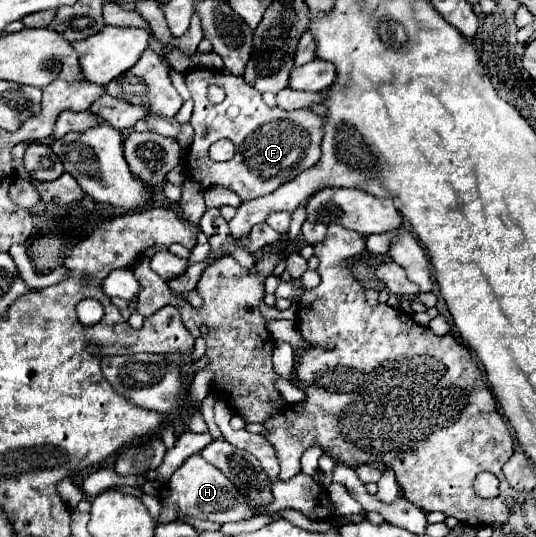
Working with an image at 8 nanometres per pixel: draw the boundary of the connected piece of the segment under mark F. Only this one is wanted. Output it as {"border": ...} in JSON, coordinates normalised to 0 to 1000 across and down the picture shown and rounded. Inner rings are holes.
{"border":[[[375,127],[347,136],[343,143],[362,184],[362,210],[354,222],[362,236],[362,263],[343,300],[354,311],[354,318],[343,318],[351,333],[362,333],[381,352],[403,345],[425,348],[444,359],[451,374],[466,374],[515,356],[526,341],[552,333],[563,318],[593,304],[601,289],[597,266],[604,251],[601,236],[608,229],[604,218],[578,203],[530,207],[522,199],[500,199],[485,173],[474,169],[474,162],[455,151],[455,143]],[[388,158],[410,158],[422,169],[422,184],[410,196],[396,196],[388,188]],[[414,255],[437,263],[440,289],[429,300],[403,304],[388,292],[388,274]]]}

